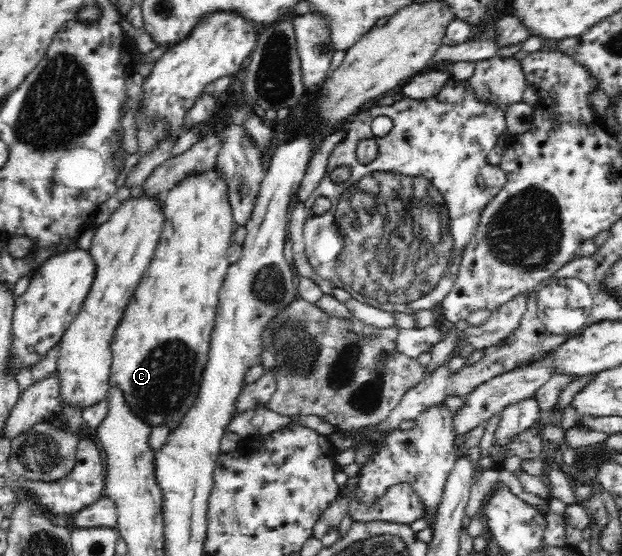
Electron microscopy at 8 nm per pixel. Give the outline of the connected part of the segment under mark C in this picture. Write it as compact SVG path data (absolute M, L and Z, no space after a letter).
M217 162L209 172L183 176L160 197L159 209L163 211L159 242L111 341L113 366L110 387L119 385L131 411L144 418L151 427L169 425L175 429L193 406L200 388L200 379L208 360L210 334L215 324L219 288L231 265L229 248L237 224L232 215L226 178L217 167Z

